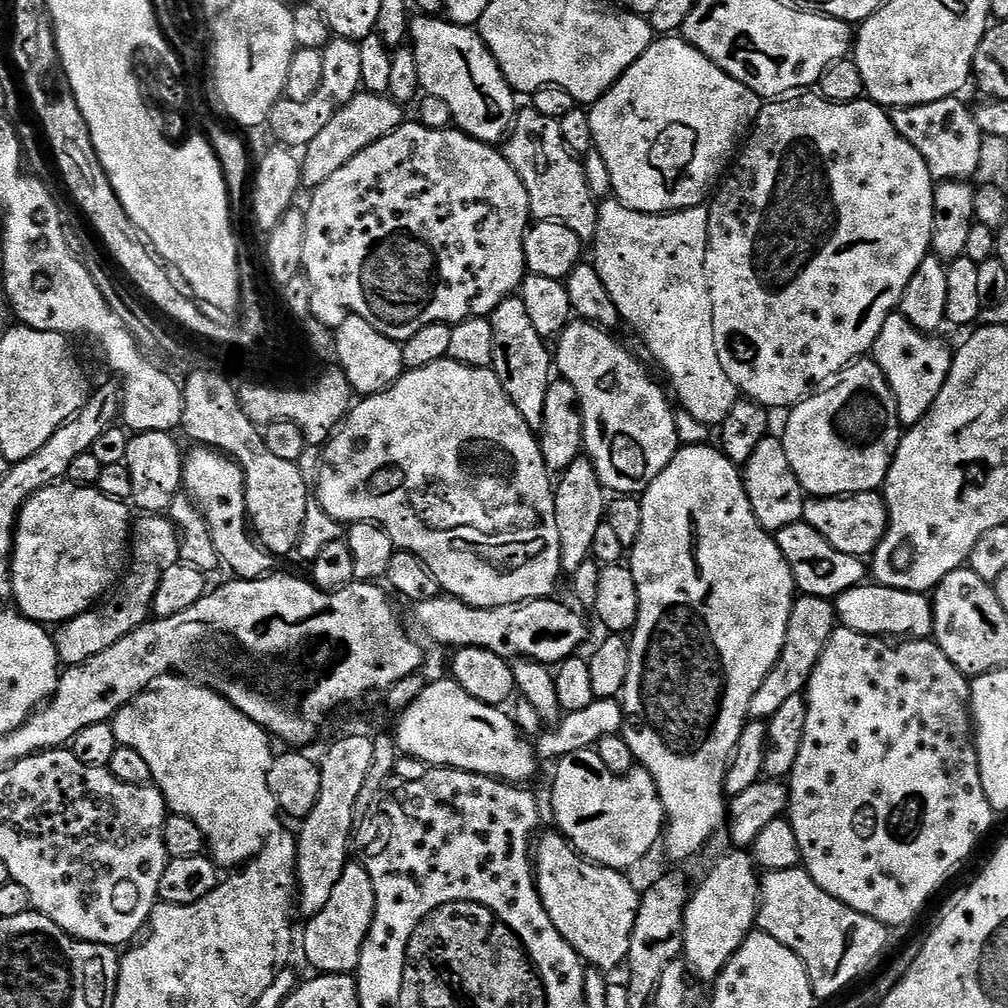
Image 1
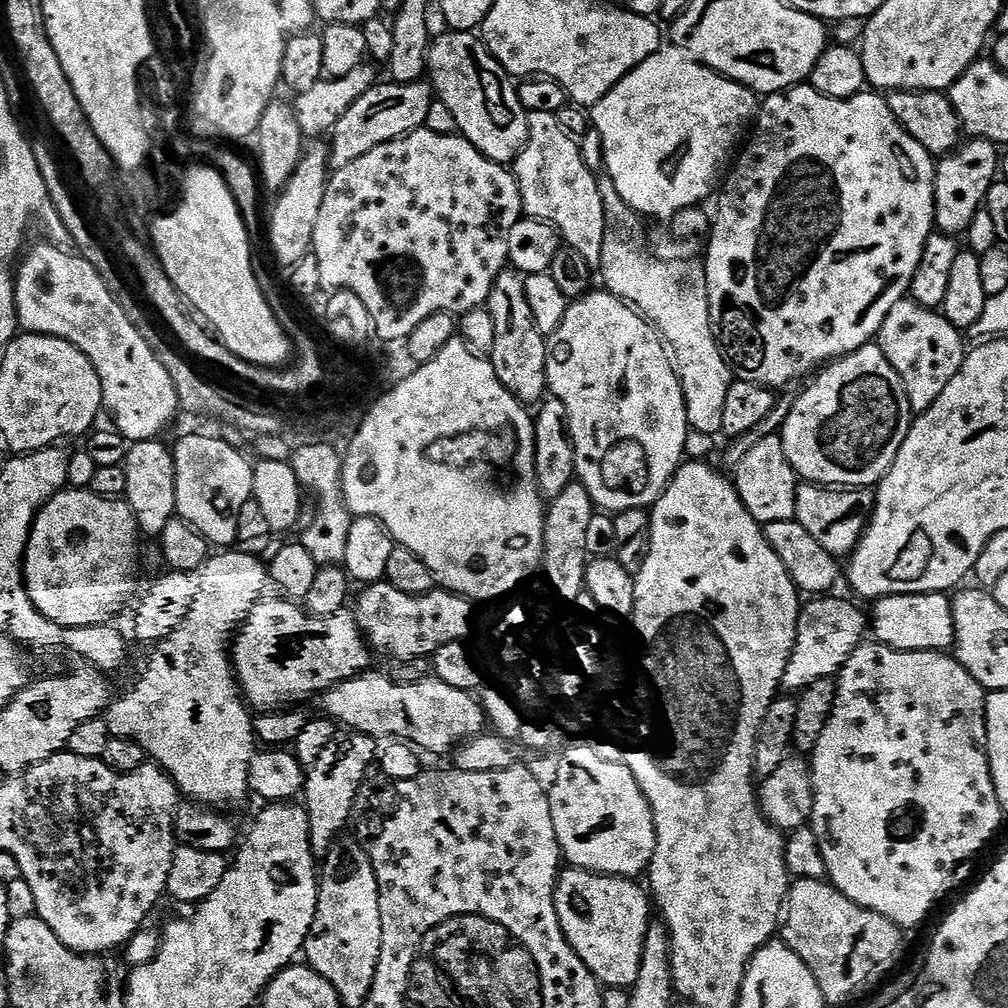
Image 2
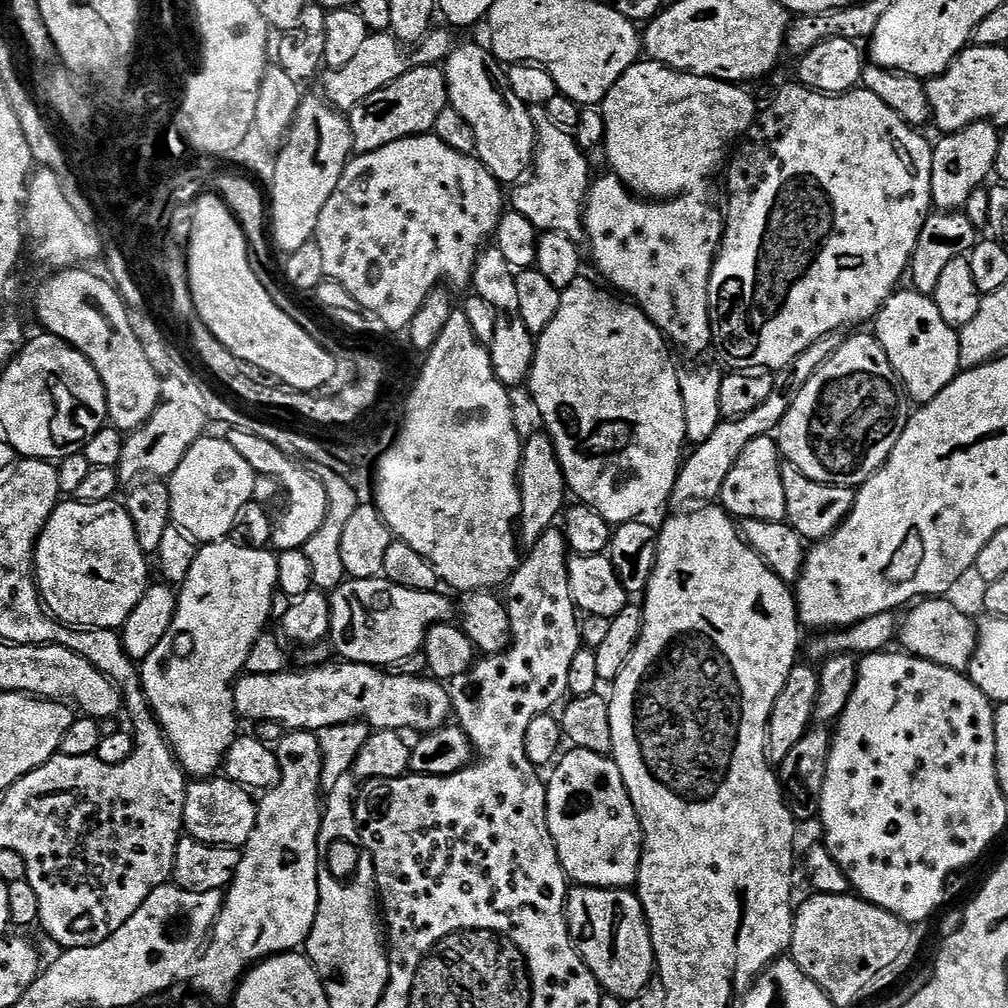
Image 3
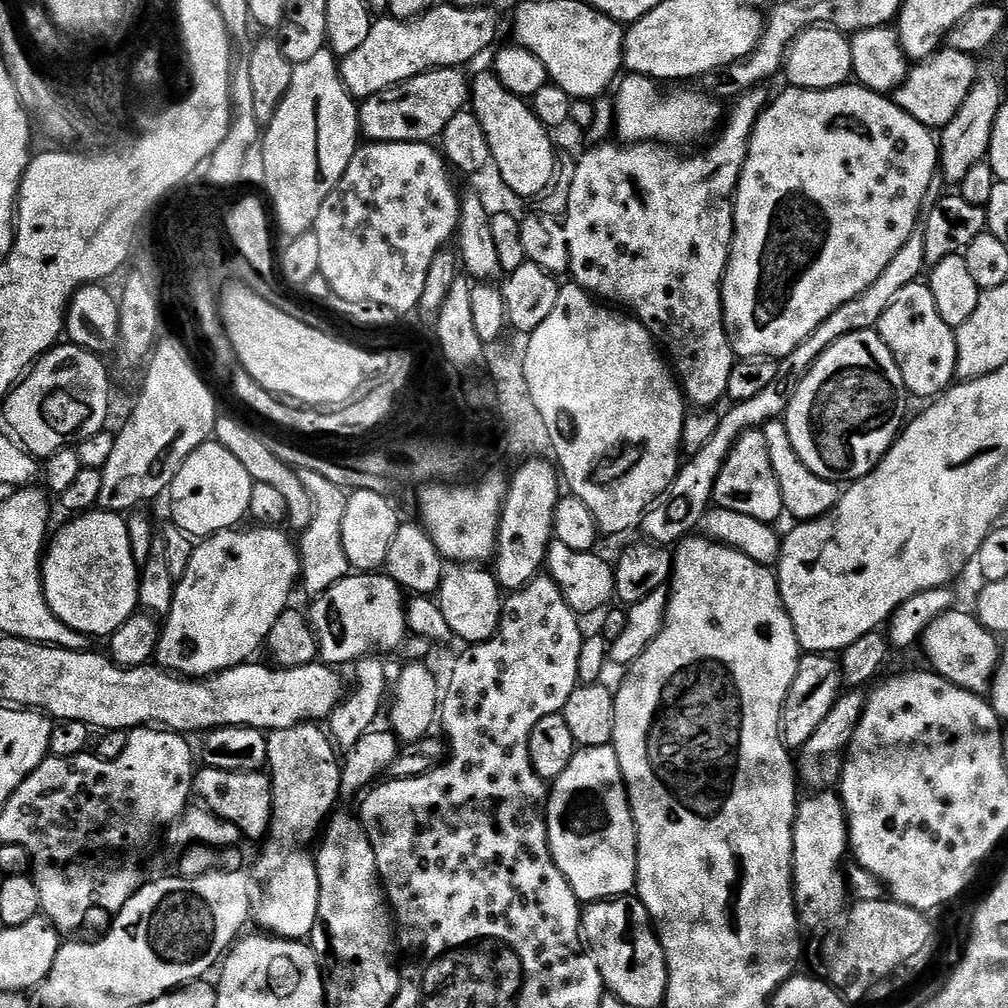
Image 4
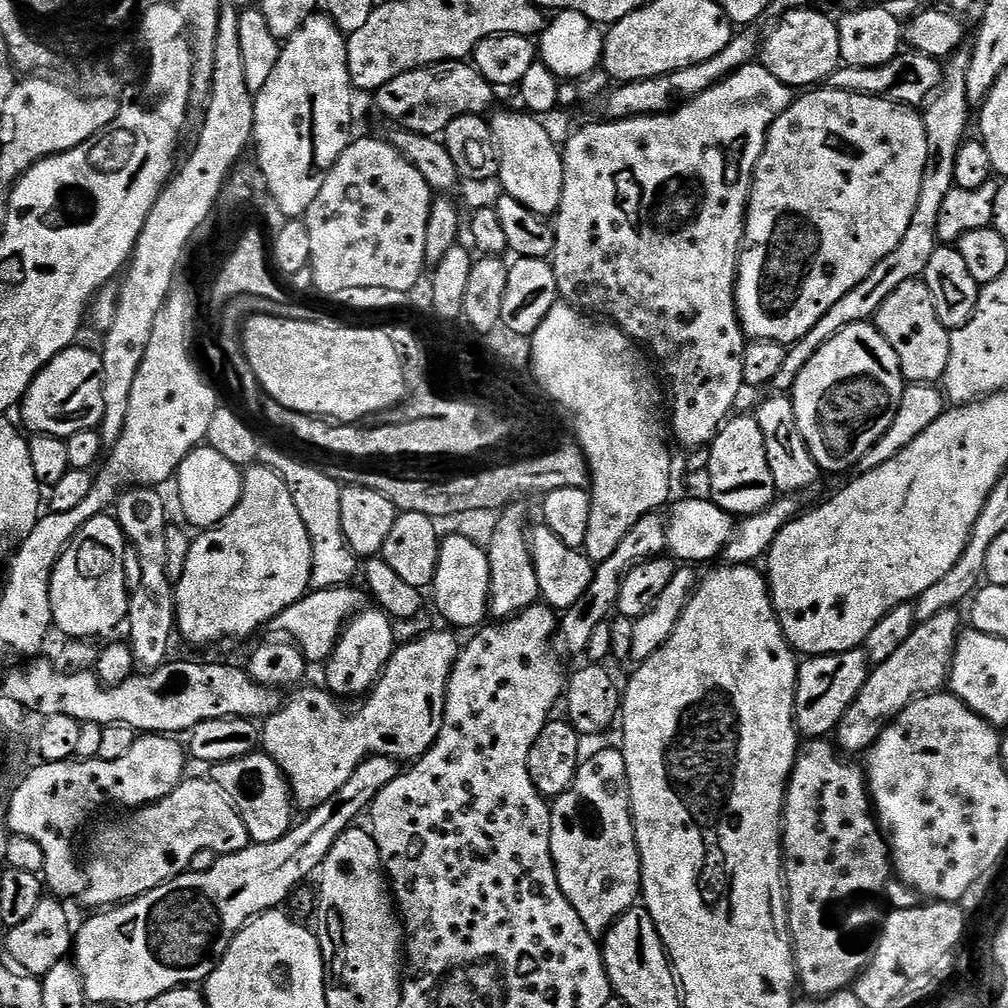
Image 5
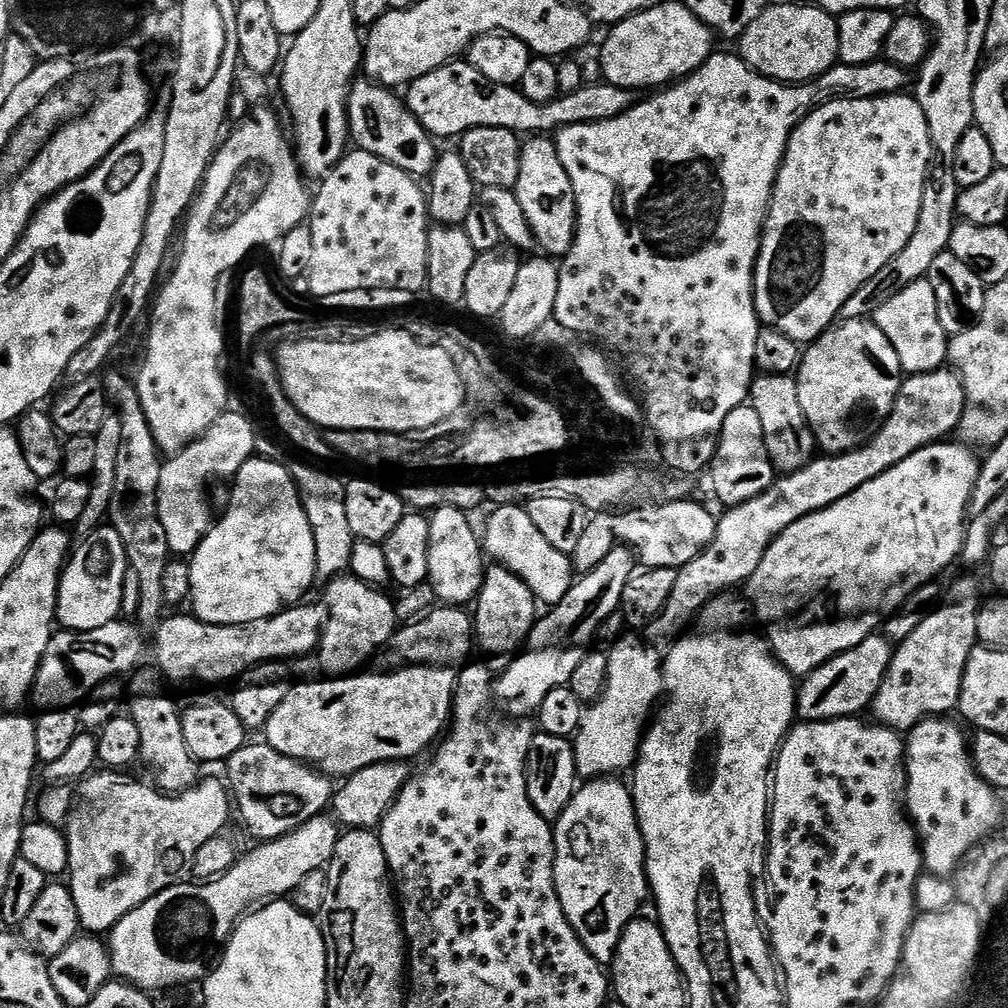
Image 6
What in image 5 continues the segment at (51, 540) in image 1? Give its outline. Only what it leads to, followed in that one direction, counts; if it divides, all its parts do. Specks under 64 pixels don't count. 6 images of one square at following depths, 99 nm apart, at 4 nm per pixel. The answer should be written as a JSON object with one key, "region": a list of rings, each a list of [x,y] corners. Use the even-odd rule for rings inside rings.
{"region":[[[101,514],[80,527],[80,532],[73,538],[72,543],[68,545],[62,558],[56,564],[50,590],[53,625],[57,629],[60,627],[68,638],[104,636],[107,632],[114,631],[120,623],[121,625],[125,623],[130,595],[124,565],[125,555],[126,539],[115,515]]]}

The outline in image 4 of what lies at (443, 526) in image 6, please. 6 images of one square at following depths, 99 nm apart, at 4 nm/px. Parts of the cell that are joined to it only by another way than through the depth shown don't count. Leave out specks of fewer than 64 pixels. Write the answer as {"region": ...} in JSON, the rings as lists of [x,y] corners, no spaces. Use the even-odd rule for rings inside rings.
{"region":[[[456,566],[445,571],[444,581],[440,584],[438,603],[442,615],[450,625],[453,637],[465,640],[471,646],[486,642],[500,629],[502,611],[502,589],[496,583],[496,577],[484,566]]]}

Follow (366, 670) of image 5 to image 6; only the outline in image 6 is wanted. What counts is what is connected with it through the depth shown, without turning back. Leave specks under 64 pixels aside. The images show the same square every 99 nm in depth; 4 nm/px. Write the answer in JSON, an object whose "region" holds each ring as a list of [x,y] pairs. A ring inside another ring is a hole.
{"region":[[[351,574],[327,581],[325,588],[328,589],[324,592],[322,604],[326,609],[326,619],[318,649],[320,664],[324,667],[323,675],[328,678],[351,676],[361,671],[367,665],[364,663],[368,659],[371,661],[397,631],[394,600],[393,597],[383,596],[379,587]]]}

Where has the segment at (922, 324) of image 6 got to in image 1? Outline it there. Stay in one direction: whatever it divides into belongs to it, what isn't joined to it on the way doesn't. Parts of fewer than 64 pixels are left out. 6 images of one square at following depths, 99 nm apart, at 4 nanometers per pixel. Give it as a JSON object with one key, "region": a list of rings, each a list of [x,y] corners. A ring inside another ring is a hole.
{"region":[[[898,310],[890,313],[886,322],[882,322],[882,330],[874,342],[870,356],[876,361],[882,374],[886,374],[890,390],[894,390],[901,425],[914,425],[928,413],[950,374],[954,352],[940,338],[936,334],[920,332]]]}

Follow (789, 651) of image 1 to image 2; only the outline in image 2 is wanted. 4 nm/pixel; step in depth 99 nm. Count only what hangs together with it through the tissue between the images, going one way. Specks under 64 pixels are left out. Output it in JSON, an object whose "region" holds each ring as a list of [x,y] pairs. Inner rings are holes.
{"region":[[[817,595],[801,607],[792,653],[780,679],[780,687],[785,693],[798,694],[814,682],[835,677],[856,647],[865,643],[870,628],[869,617],[865,613],[863,616],[850,601],[839,600],[834,595]]]}

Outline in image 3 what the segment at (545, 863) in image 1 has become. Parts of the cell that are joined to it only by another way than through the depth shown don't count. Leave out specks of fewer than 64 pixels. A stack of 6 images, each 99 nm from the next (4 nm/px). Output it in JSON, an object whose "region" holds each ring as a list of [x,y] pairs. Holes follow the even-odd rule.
{"region":[[[623,888],[568,889],[568,933],[577,952],[607,995],[622,1001],[639,998],[653,983],[656,955],[644,916],[642,902],[635,891]]]}

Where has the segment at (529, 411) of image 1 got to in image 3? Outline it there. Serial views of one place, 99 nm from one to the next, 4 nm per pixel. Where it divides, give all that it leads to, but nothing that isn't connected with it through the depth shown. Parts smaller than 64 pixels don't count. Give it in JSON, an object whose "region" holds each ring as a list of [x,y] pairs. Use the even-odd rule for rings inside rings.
{"region":[[[488,246],[481,252],[479,258],[476,260],[476,268],[472,271],[471,287],[474,289],[475,295],[480,296],[486,302],[490,302],[490,306],[496,315],[496,321],[494,322],[494,342],[490,346],[490,351],[492,354],[494,374],[497,380],[505,386],[513,386],[512,384],[523,385],[532,372],[532,359],[536,353],[536,340],[534,339],[534,333],[526,330],[526,322],[522,322],[522,310],[518,310],[516,272],[508,265],[500,248]]]}

